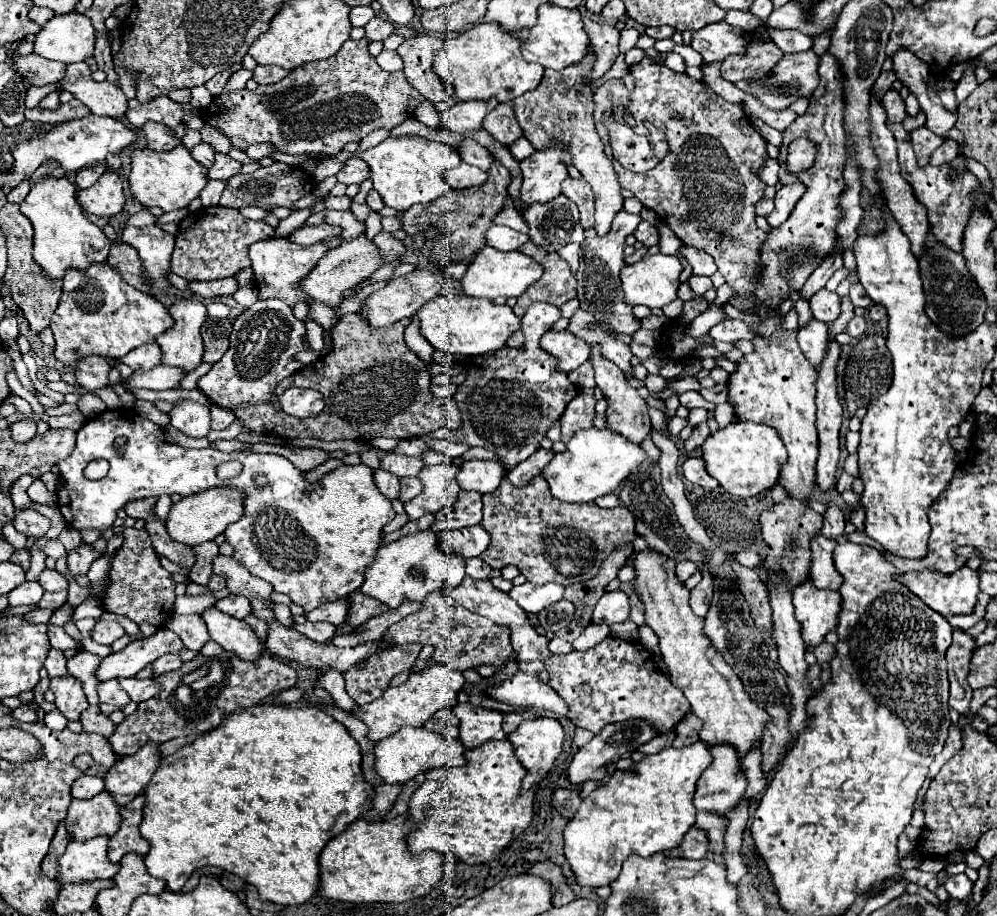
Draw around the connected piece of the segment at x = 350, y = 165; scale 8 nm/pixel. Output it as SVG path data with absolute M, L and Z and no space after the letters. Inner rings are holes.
M351 157L343 169L337 173L337 181L345 183L345 185L351 185L351 183L361 183L363 179L369 177L369 167L363 159L359 157Z

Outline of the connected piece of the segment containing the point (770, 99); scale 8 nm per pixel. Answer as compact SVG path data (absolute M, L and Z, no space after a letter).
M811 49L803 51L803 53L791 53L791 55L785 55L779 61L779 65L775 67L773 75L767 77L767 81L751 81L751 83L737 81L735 85L739 89L747 91L747 93L753 93L761 103L765 103L771 109L785 109L785 107L791 105L793 99L807 97L807 95L811 95L817 89L817 85L819 85L817 65L819 65L819 59L817 59L817 55Z

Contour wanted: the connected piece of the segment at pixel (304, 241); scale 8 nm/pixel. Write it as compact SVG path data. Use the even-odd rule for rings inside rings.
M321 223L321 225L303 225L299 227L297 231L293 231L289 235L289 241L297 241L297 245L313 245L313 243L319 243L323 241L325 237L331 237L331 235L339 235L341 231L333 225L327 225L327 223Z

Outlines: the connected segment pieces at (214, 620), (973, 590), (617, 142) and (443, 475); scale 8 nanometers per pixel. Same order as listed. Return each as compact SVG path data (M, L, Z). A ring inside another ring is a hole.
M217 607L205 609L201 617L209 627L211 639L243 661L257 661L267 651L267 643L259 639L259 635L253 633L253 629L245 621L233 619L221 613Z
M961 567L959 571L951 573L951 575L943 575L937 571L909 571L905 575L899 577L899 581L911 591L915 593L921 601L925 601L927 607L931 607L933 611L941 613L943 617L949 615L971 615L977 603L977 593L979 593L979 573L969 569L969 567Z
M611 115L605 117L605 125L611 135L611 147L613 147L613 157L619 161L625 169L635 171L635 173L645 173L653 169L663 157L667 155L667 139L663 133L649 125L649 135L641 137L637 135L629 125L617 123Z
M433 465L433 471L427 467L427 485L423 485L423 491L417 497L405 503L409 521L417 521L425 513L437 513L439 509L453 505L459 495L457 471L457 465Z

